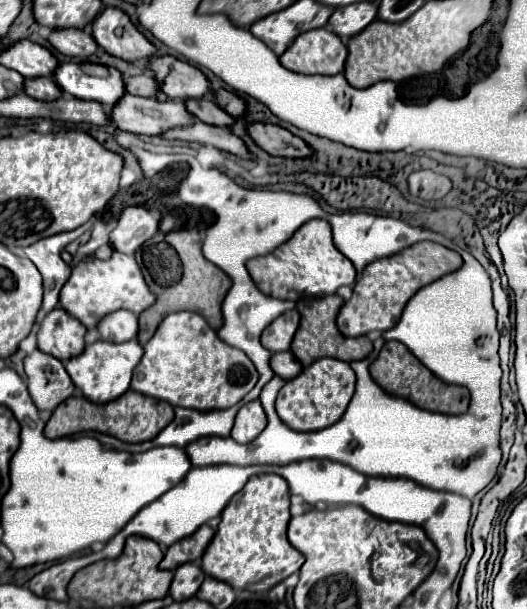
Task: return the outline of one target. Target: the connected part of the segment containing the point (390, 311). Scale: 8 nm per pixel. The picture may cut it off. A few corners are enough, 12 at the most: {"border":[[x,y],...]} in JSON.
{"border":[[423,241],[365,267],[339,311],[345,337],[389,331],[457,251]]}

